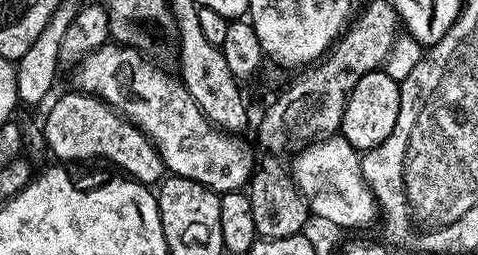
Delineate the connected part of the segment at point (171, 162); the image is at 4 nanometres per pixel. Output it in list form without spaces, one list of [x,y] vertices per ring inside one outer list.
[[[108,44],[103,46],[97,52],[93,52],[87,58],[83,59],[82,62],[79,63],[78,66],[74,67],[73,73],[75,74],[71,78],[71,82],[76,91],[85,93],[85,94],[92,94],[94,98],[99,98],[105,104],[109,104],[115,111],[119,114],[122,114],[127,121],[131,122],[136,128],[147,137],[148,140],[157,148],[157,152],[161,156],[161,160],[163,161],[164,167],[174,177],[176,178],[188,178],[189,180],[193,180],[197,184],[201,184],[202,186],[208,186],[211,190],[215,191],[216,194],[228,194],[231,190],[243,190],[244,187],[248,185],[251,181],[251,176],[253,171],[256,169],[257,166],[257,154],[254,149],[253,151],[250,150],[249,147],[246,146],[245,143],[242,142],[242,137],[236,136],[234,133],[231,132],[224,132],[219,129],[218,126],[214,126],[210,120],[207,119],[205,115],[201,112],[201,108],[197,108],[197,104],[193,100],[193,96],[189,96],[189,92],[183,86],[182,81],[178,77],[172,76],[170,78],[169,75],[166,74],[164,67],[162,65],[156,64],[150,60],[148,60],[144,55],[140,54],[138,50],[131,50],[127,46],[121,46],[118,44]]]

